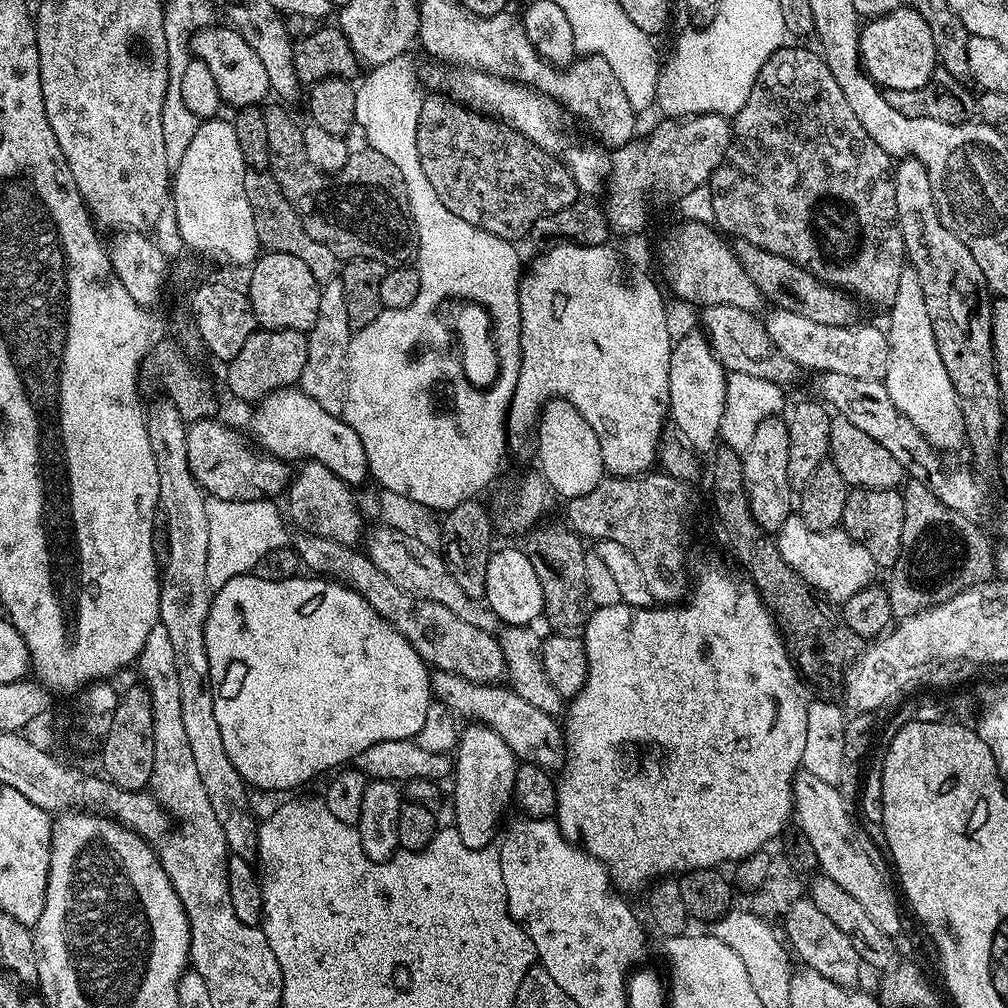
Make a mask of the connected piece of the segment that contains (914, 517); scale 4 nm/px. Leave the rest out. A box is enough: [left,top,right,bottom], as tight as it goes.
[886,483,996,617]

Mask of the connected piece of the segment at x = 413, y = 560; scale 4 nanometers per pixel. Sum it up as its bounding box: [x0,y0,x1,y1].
[366,526,501,633]

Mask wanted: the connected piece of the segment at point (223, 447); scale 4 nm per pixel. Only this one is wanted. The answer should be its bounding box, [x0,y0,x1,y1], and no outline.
[186,418,294,502]

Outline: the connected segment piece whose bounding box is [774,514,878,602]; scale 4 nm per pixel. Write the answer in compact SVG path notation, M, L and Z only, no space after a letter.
M793 514L786 518L786 522L780 527L780 531L775 533L775 542L778 550L781 551L783 558L809 583L817 589L821 596L831 602L843 602L854 598L858 590L862 590L867 584L873 583L877 579L878 566L874 558L870 558L870 553L866 551L866 546L854 542L850 534L845 532L843 527L832 528L828 532L810 530L806 522L798 514Z

